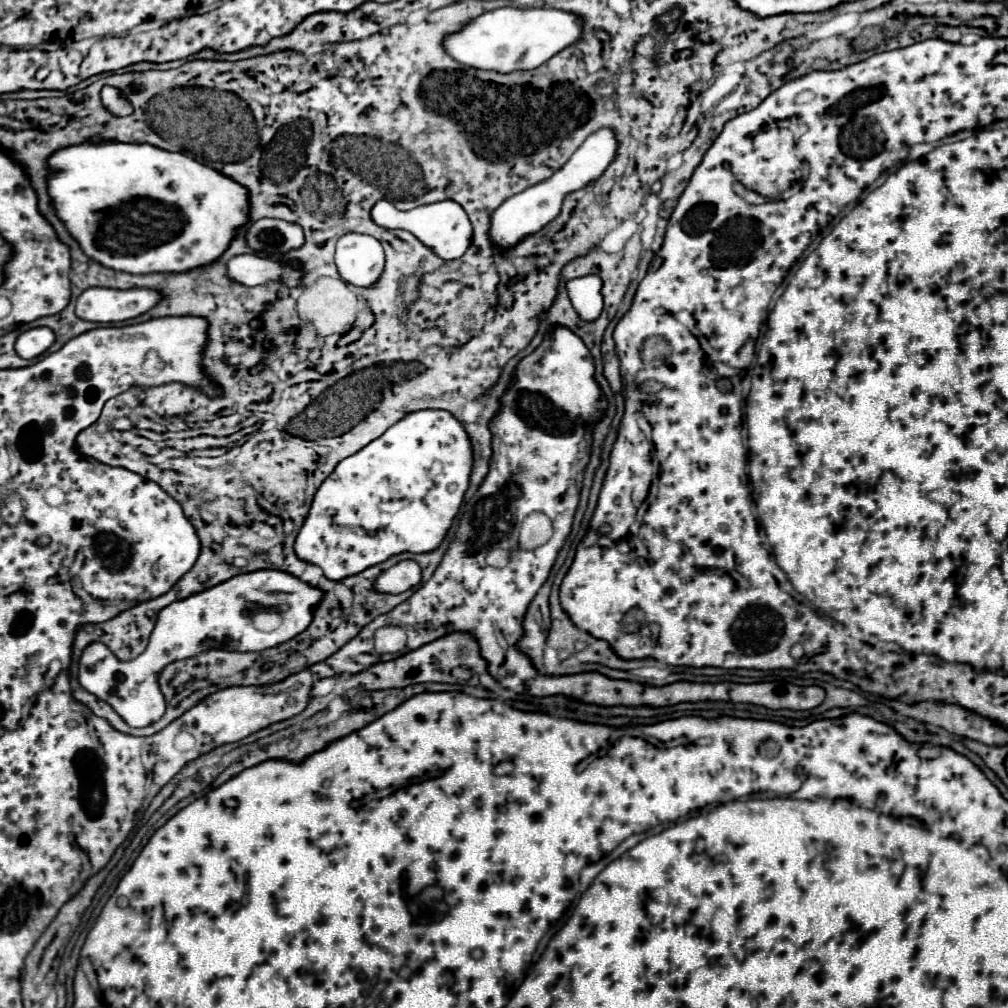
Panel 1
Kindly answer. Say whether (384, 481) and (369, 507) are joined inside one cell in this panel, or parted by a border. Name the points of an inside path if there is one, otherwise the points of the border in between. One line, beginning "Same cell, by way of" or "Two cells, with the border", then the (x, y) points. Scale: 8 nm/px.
Same cell, by way of (373, 488), (363, 491)

